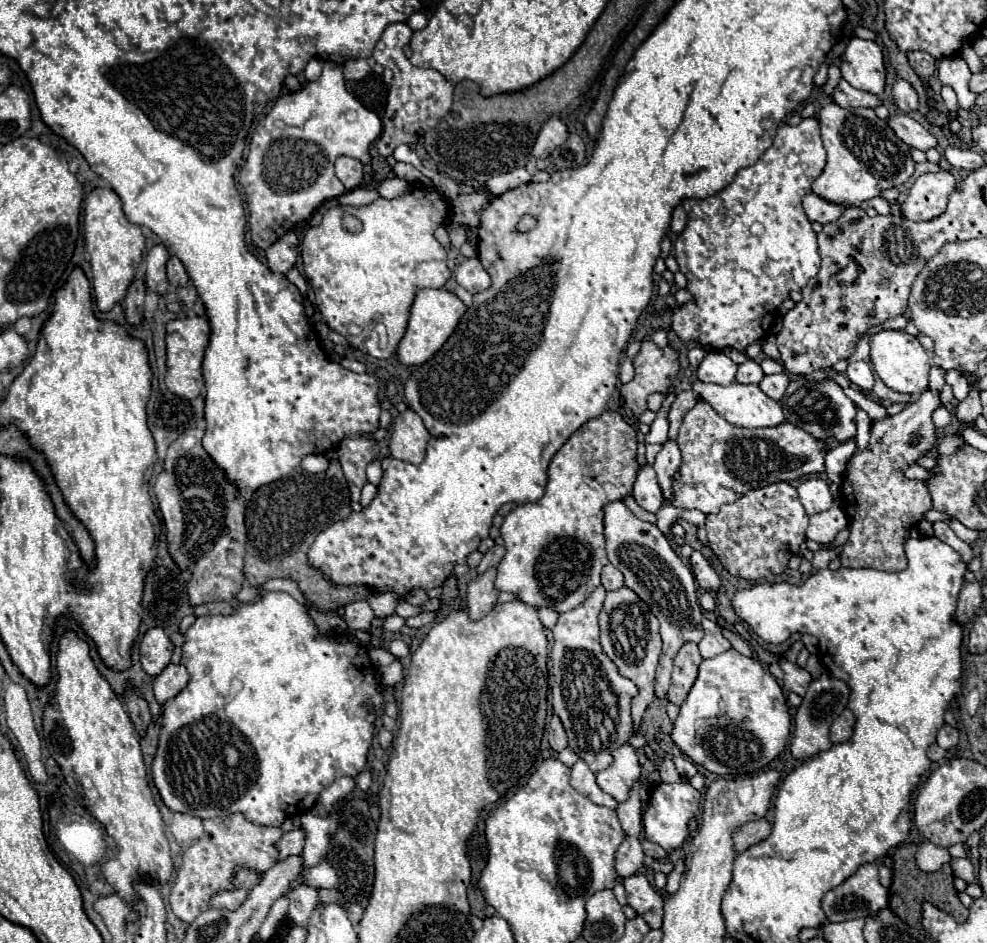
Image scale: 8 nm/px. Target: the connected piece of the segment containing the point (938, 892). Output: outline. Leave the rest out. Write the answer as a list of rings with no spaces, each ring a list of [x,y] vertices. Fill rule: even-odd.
[[[901,845],[895,849],[893,855],[893,885],[889,889],[889,909],[907,925],[919,927],[921,925],[921,903],[931,901],[933,905],[939,905],[943,911],[949,911],[957,921],[965,921],[969,915],[969,909],[959,901],[957,891],[953,887],[953,871],[951,865],[945,863],[939,871],[925,873],[915,863],[915,845]]]

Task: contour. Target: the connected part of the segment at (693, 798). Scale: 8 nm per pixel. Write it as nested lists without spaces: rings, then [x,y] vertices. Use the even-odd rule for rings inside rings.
[[[679,781],[679,783],[659,783],[653,787],[647,809],[643,813],[643,827],[645,827],[645,839],[661,845],[667,853],[679,849],[685,839],[689,837],[689,821],[699,815],[699,801],[701,793],[689,783],[689,781]]]

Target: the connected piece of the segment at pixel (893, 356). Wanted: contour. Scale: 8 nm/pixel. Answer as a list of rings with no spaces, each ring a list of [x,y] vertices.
[[[879,331],[871,337],[871,363],[879,379],[893,391],[899,393],[921,393],[927,389],[929,383],[929,369],[931,361],[917,337],[911,337],[901,331]]]

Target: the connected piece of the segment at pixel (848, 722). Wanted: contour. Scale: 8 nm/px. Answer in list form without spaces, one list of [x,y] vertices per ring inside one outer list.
[[[845,709],[831,725],[831,741],[833,743],[845,743],[851,737],[853,727],[855,727],[855,717],[849,709]]]

